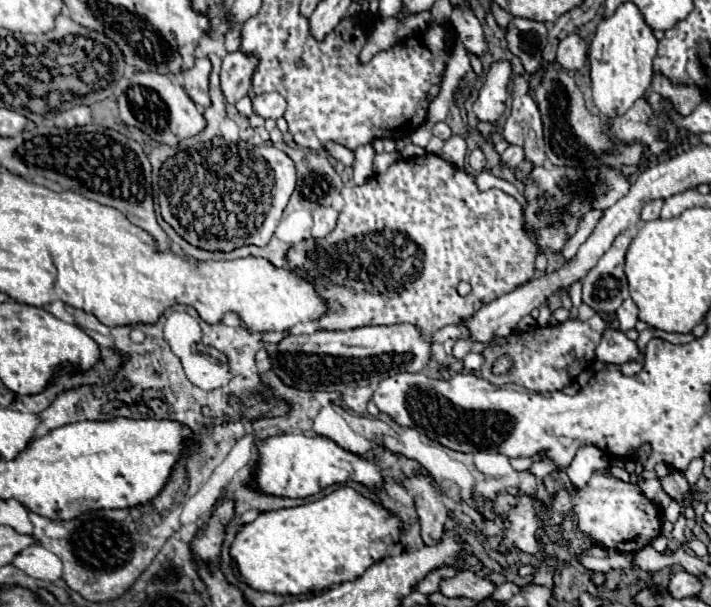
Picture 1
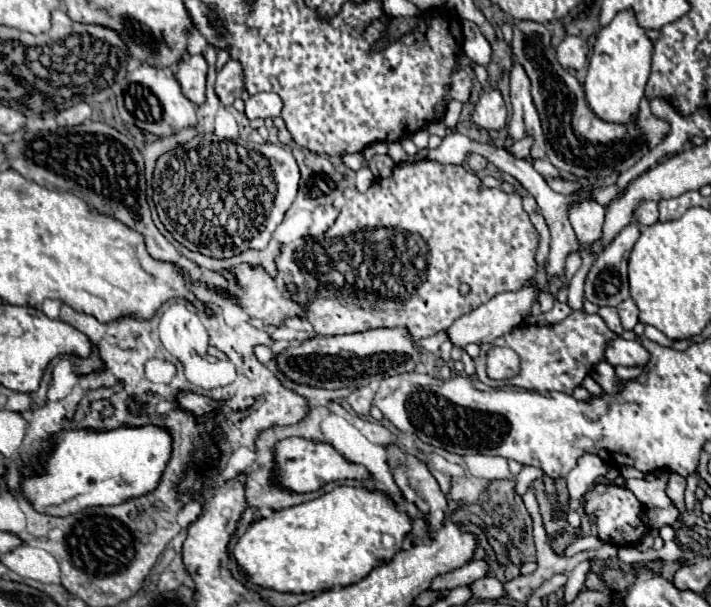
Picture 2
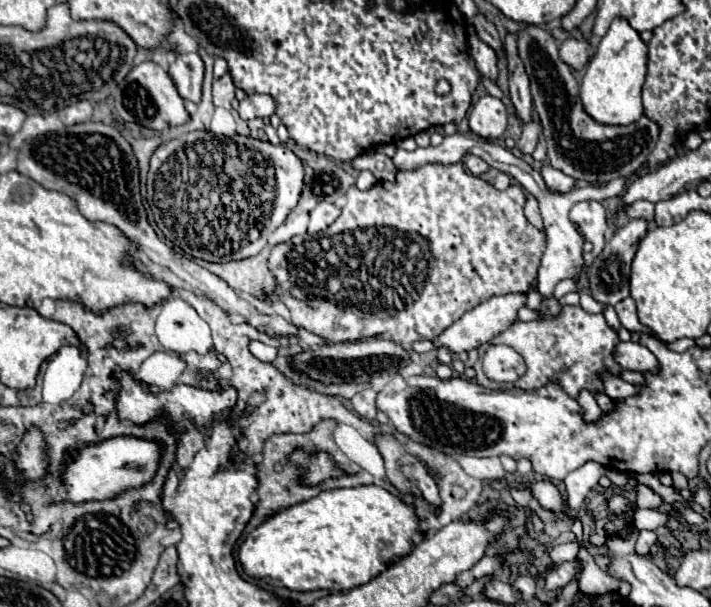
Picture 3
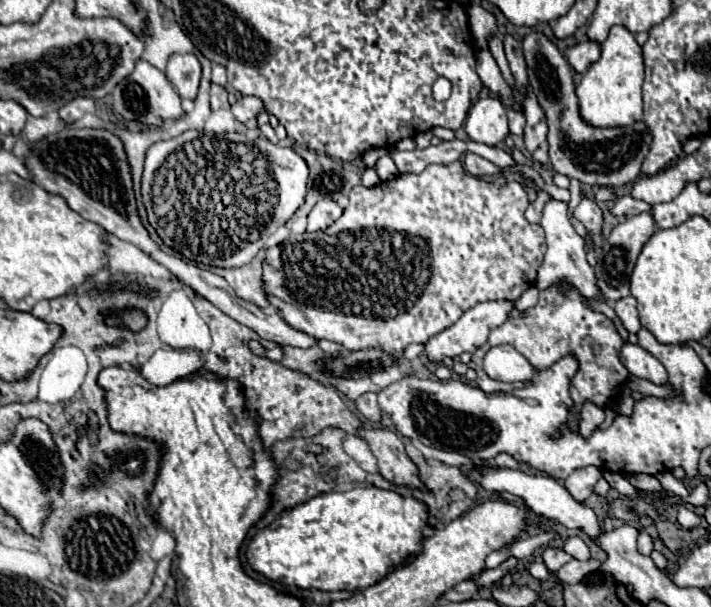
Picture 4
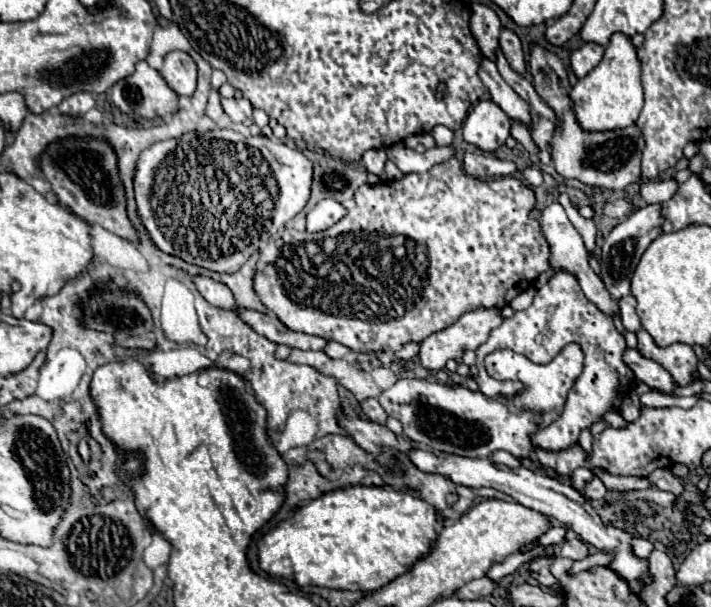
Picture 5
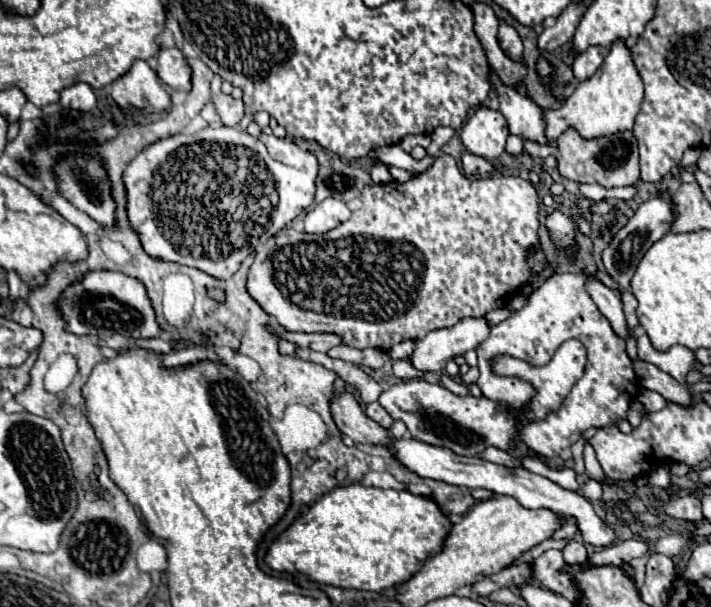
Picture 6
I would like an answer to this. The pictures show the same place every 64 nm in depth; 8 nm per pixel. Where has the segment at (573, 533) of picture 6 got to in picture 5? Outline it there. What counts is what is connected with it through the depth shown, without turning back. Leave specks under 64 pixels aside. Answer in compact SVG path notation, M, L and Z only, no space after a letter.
M564 524L564 526L554 526L554 528L550 528L538 542L534 542L534 544L560 544L560 542L564 542L564 538L566 538L566 532L568 532L570 528Z

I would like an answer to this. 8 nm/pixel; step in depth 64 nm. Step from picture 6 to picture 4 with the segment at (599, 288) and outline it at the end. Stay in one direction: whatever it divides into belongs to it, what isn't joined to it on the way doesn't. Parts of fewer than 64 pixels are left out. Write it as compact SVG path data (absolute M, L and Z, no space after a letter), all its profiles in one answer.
M548 200L542 212L542 220L540 226L546 232L546 240L548 240L548 252L544 256L544 262L538 270L538 278L536 278L536 288L544 290L546 286L552 286L560 280L568 280L570 284L576 284L576 288L590 300L598 300L604 302L602 292L596 284L596 276L592 266L586 262L586 250L584 250L584 238L574 230L574 226L570 224L568 218L568 204L566 202L558 202L558 200Z

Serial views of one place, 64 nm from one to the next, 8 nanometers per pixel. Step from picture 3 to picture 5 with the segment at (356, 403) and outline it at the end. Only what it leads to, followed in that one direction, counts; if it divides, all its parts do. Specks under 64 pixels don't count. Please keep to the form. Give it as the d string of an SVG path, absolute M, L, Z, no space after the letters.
M370 398L370 400L364 400L362 404L362 412L372 420L372 422L378 422L378 424L386 424L386 420L388 420L388 414L384 412L384 408L374 400L374 398Z

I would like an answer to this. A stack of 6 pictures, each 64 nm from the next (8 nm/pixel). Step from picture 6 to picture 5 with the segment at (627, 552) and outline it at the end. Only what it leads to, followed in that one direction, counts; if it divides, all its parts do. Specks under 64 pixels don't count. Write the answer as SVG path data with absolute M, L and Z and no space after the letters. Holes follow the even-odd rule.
M634 538L634 540L632 540L632 552L634 552L638 558L648 558L650 552L652 552L652 544L650 544L646 538ZM596 552L596 554L586 556L586 558L580 560L580 562L574 562L572 572L578 574L578 570L588 570L590 566L610 566L612 560L614 560L614 554L612 554L612 552Z

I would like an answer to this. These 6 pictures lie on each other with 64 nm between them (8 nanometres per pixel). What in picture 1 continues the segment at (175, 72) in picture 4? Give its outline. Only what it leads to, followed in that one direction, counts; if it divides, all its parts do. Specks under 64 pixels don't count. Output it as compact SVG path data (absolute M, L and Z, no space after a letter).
M196 58L194 68L182 70L184 78L184 90L194 100L194 104L206 108L210 104L208 96L208 74L210 74L210 60L208 58Z

